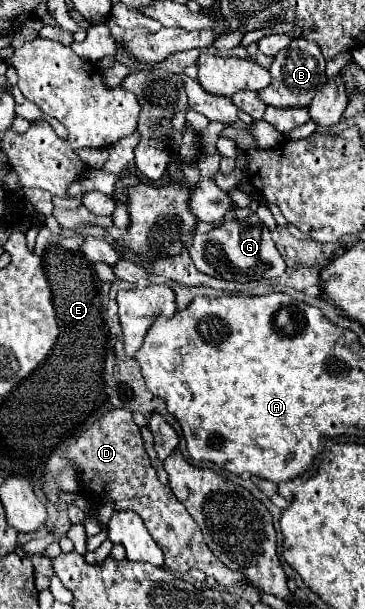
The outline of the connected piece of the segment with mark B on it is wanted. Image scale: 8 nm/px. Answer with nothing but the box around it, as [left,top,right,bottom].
[260,39,326,107]

